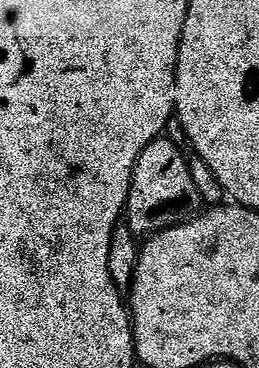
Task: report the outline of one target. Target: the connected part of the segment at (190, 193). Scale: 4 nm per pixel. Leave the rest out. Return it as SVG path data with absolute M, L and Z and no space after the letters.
M160 137L153 140L137 157L137 165L133 169L133 181L131 182L131 192L127 198L125 208L125 227L135 235L150 237L156 235L159 231L164 231L170 227L176 227L179 223L186 223L187 220L195 218L200 214L204 206L202 197L197 193L197 185L193 185L193 173L189 173L187 164L188 156L183 155L183 151L168 137Z

